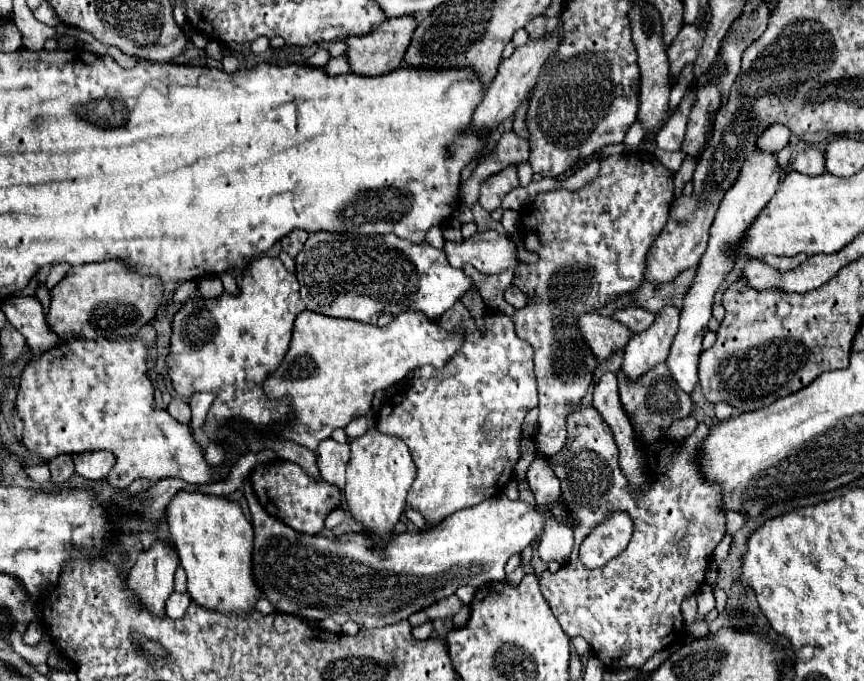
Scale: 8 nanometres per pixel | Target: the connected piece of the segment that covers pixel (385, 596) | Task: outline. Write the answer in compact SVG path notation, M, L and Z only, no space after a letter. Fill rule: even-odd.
M247 479L247 483L245 483L243 491L245 491L245 499L247 499L247 503L249 503L251 517L253 517L253 527L255 527L253 573L255 573L257 585L261 587L263 595L265 595L279 611L283 611L283 613L299 615L299 617L311 619L311 621L321 621L321 619L327 619L327 617L329 617L329 619L333 619L333 621L339 623L339 625L343 625L343 623L349 621L349 619L357 621L361 627L385 627L385 625L393 625L393 623L399 623L399 621L407 619L411 613L415 613L415 611L419 611L419 609L423 609L423 607L427 607L427 605L431 605L431 603L435 603L435 601L439 601L439 599L443 599L443 597L453 595L455 589L461 587L461 585L481 587L481 585L485 585L485 583L505 581L505 571L503 571L505 563L507 563L513 555L521 553L525 547L529 547L529 545L541 541L543 531L545 531L543 507L537 507L537 505L535 505L535 507L531 509L531 505L527 505L525 501L511 501L505 493L499 493L499 495L493 495L493 497L485 499L485 501L479 503L477 507L461 509L461 511L449 515L445 521L441 521L439 525L435 525L435 527L429 529L429 531L425 529L425 531L417 531L417 533L401 533L401 535L397 535L397 537L393 535L393 537L387 541L387 547L383 547L383 549L371 549L371 547L369 547L369 537L363 535L363 533L347 533L347 535L341 535L339 539L327 539L327 537L321 537L321 535L305 535L305 533L301 533L301 539L299 539L299 533L297 533L295 529L291 529L289 525L285 525L285 523L279 521L277 517L271 517L271 515L261 507L261 503L259 503L259 499L257 499L257 495L255 495L255 491L253 491L249 479Z

